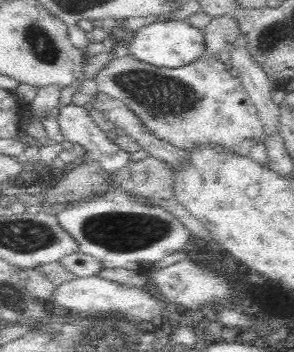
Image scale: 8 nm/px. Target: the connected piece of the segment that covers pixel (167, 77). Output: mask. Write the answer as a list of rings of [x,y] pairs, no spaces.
[[[127,53],[99,68],[93,82],[97,92],[122,100],[153,134],[179,150],[195,143],[221,143],[233,152],[249,154],[253,145],[261,144],[263,133],[241,79],[231,76],[228,66],[211,55],[188,63],[179,68],[158,68]]]

